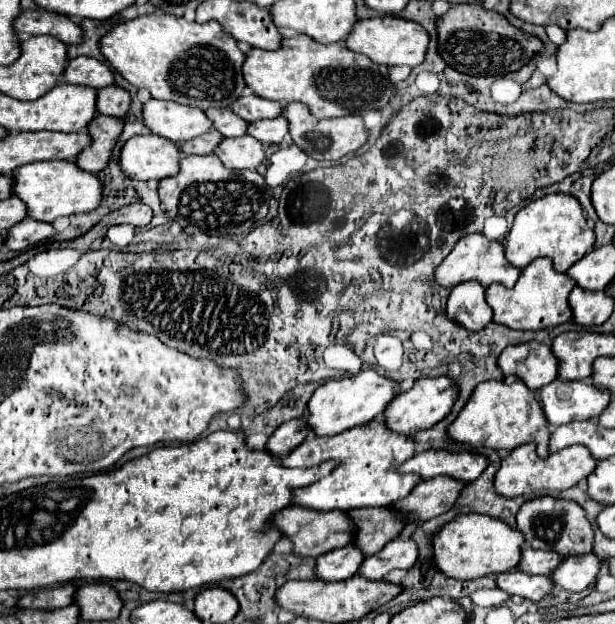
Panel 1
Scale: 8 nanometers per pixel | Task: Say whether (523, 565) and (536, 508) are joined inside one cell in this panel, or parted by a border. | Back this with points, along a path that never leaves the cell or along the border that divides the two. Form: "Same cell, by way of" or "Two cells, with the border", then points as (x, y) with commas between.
Two cells, with the border (524, 544), (528, 545), (529, 547), (532, 547), (533, 549), (540, 549), (543, 551), (555, 551), (555, 553), (562, 555), (564, 558)

